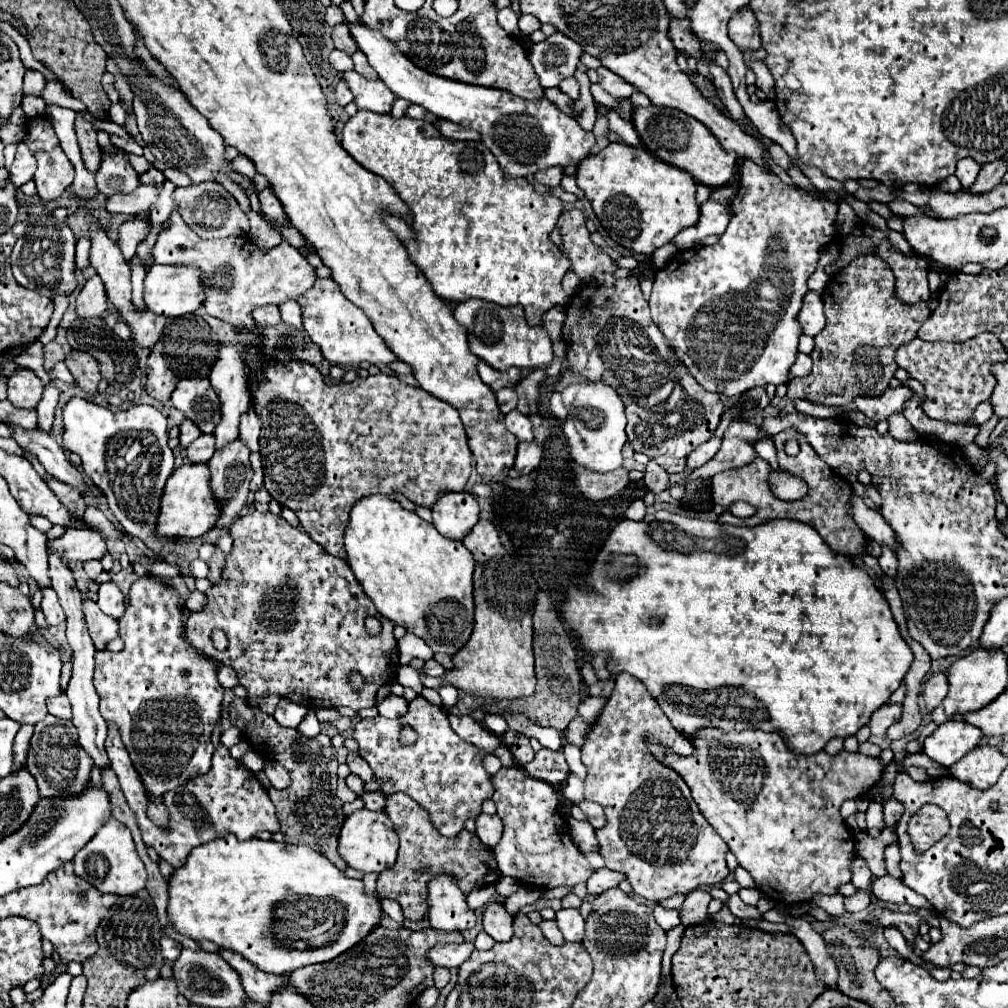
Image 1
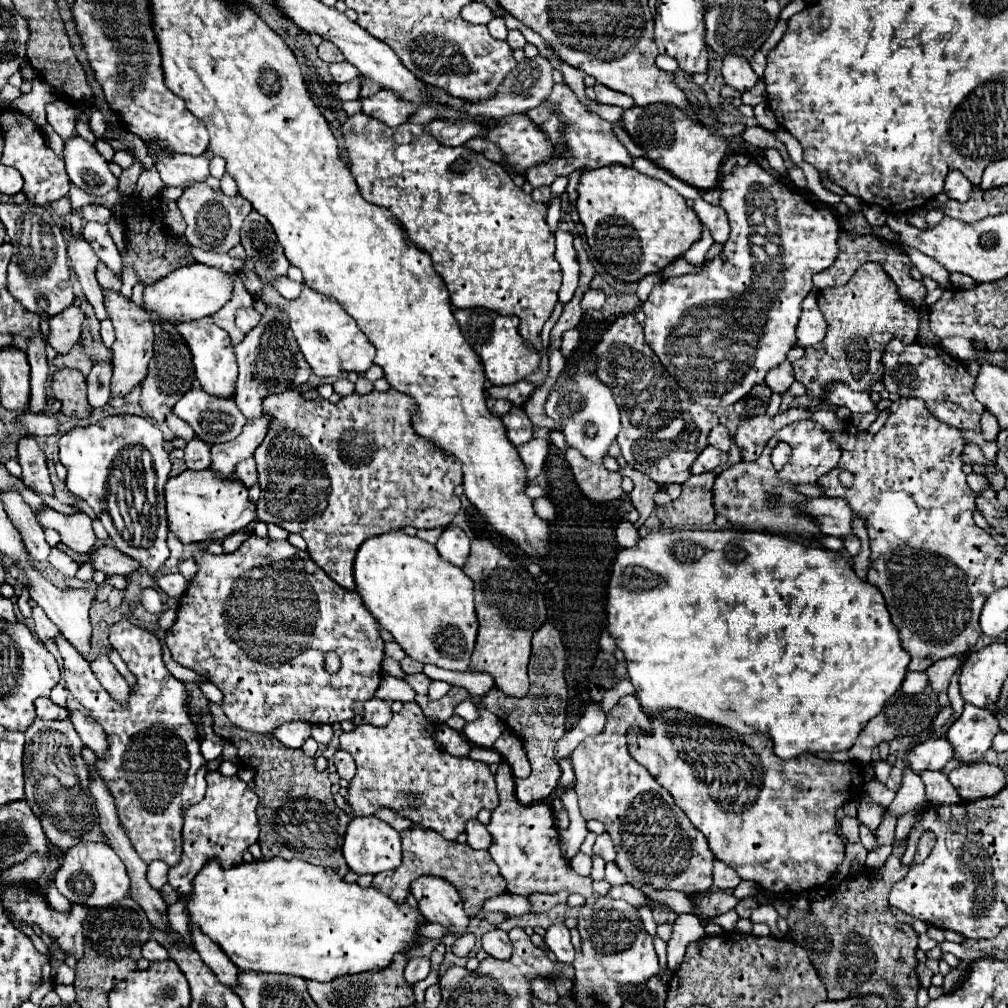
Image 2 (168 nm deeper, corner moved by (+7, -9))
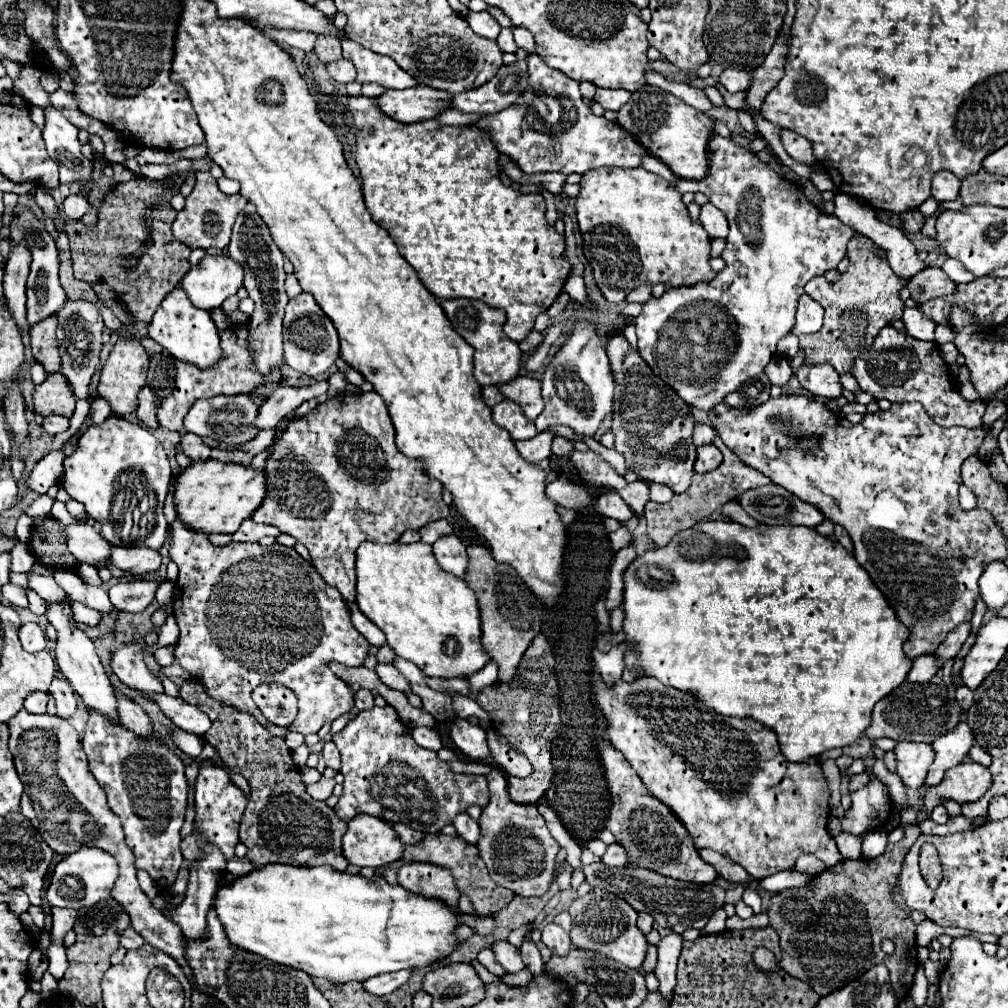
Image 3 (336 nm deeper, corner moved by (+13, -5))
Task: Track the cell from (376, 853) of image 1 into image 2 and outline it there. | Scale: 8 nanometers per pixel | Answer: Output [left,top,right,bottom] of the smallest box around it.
[344,816,402,874]

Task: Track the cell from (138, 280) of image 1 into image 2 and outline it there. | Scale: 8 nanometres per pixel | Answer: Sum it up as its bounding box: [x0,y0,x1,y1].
[82,222,122,276]

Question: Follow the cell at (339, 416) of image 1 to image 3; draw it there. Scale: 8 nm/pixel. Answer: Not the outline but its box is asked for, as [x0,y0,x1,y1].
[252,390,450,604]

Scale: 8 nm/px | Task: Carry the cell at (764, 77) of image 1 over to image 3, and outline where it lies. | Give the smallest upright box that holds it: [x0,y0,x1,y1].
[718,68,750,92]

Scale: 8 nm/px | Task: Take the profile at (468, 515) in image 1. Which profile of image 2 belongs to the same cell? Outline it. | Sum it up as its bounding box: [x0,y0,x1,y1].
[436,526,470,568]

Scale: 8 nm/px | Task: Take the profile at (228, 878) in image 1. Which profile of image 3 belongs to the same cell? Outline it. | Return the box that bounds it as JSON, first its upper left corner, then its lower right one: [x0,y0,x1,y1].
[212,864,460,984]

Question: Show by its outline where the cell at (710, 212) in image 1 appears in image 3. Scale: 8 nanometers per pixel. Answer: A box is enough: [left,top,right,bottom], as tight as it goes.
[700,202,728,238]

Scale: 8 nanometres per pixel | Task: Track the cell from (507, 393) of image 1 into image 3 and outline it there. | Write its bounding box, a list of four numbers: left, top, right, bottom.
[482,386,504,408]

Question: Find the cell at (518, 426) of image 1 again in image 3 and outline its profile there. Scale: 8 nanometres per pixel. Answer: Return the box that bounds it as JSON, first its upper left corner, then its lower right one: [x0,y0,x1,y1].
[492,400,538,440]

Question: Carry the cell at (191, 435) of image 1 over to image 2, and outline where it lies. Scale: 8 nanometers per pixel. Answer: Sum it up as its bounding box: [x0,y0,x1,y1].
[166,412,194,442]

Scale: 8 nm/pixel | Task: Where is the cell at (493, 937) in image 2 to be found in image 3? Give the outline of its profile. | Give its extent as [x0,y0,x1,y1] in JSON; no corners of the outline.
[490,940,524,974]

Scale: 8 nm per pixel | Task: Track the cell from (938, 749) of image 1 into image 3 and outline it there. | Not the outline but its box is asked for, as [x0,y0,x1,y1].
[894,742,936,788]

